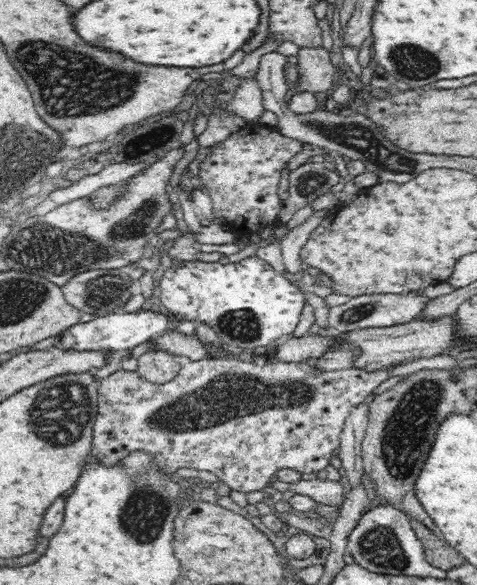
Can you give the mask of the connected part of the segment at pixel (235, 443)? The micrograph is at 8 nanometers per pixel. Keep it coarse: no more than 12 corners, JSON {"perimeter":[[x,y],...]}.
{"perimeter":[[191,360],[97,387],[92,451],[259,491],[396,367]]}

